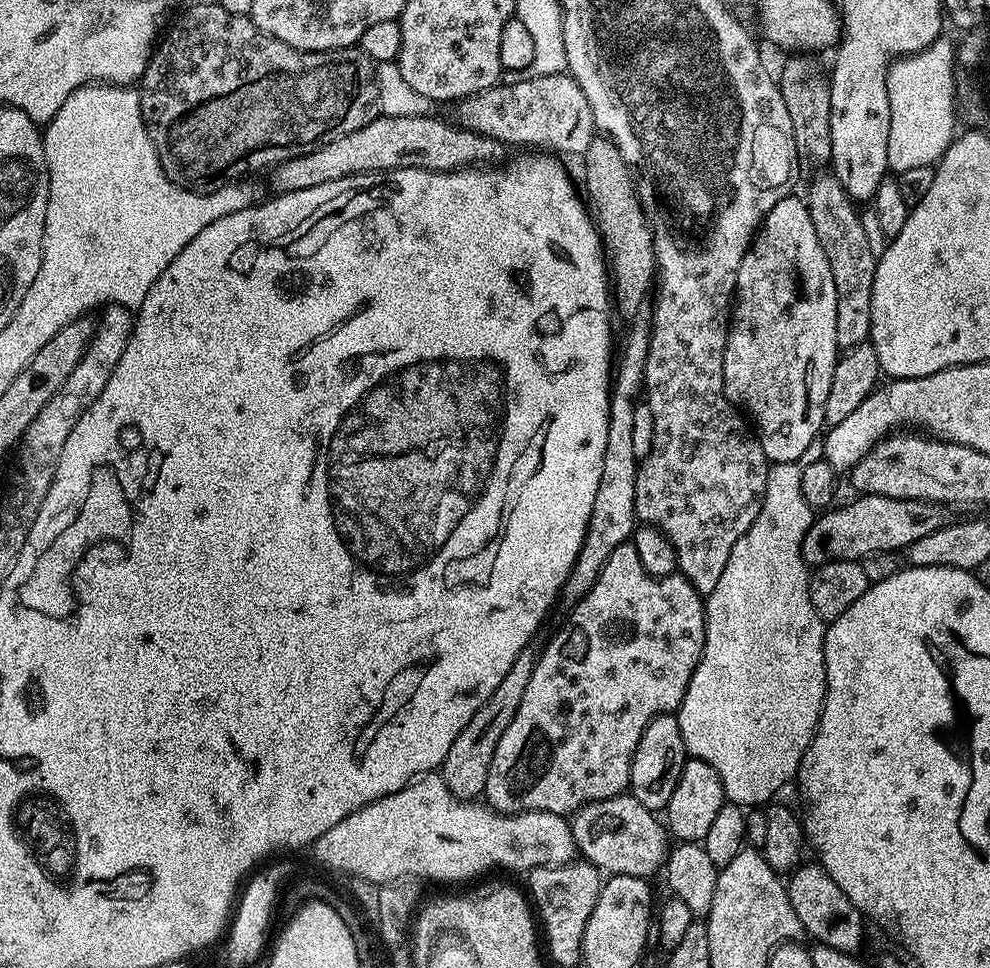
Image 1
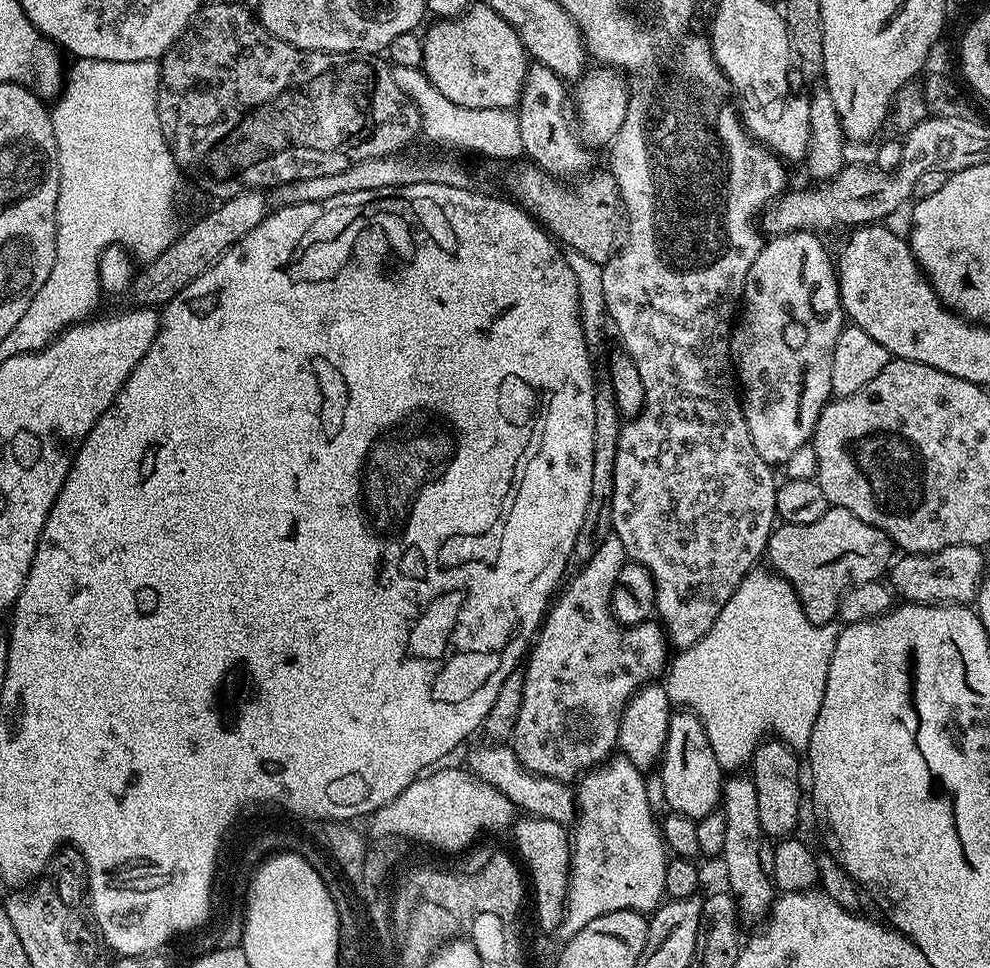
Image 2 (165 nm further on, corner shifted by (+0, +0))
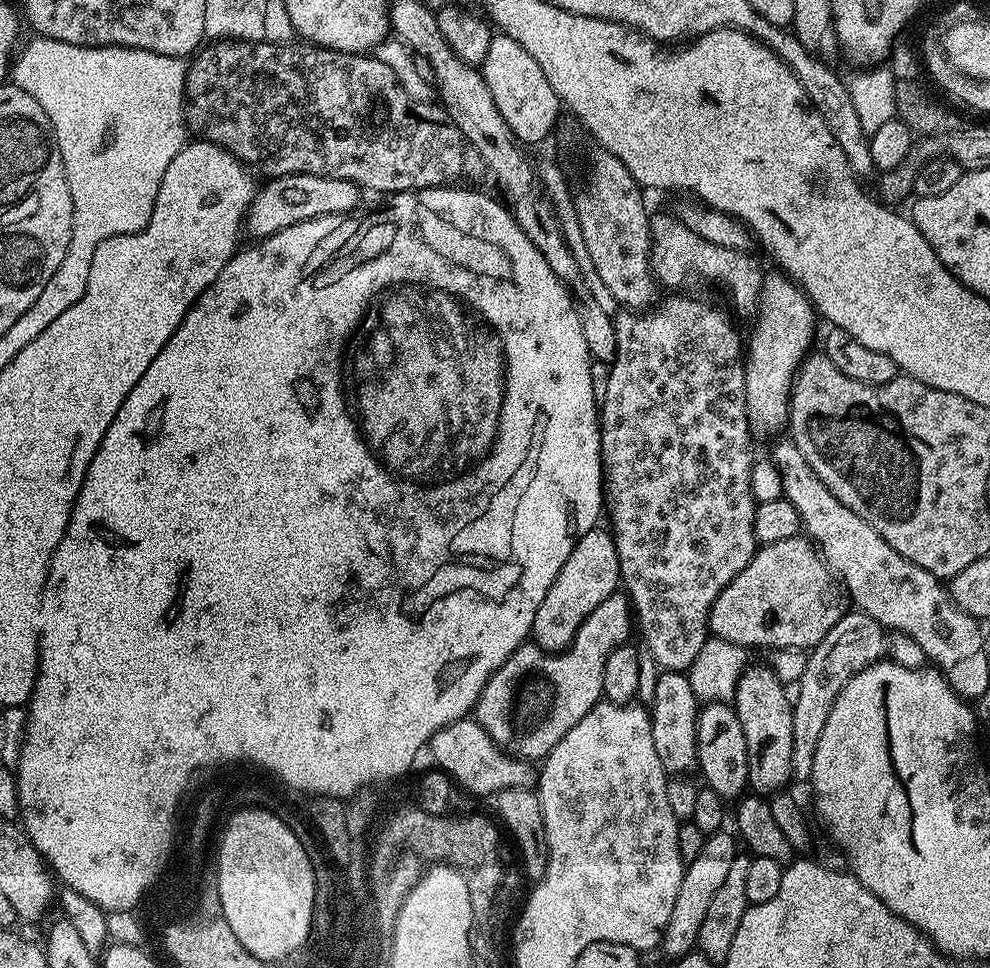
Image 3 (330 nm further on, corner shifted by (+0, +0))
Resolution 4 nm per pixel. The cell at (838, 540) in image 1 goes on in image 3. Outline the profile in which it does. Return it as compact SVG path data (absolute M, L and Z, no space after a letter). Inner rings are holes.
M801 534L794 538L786 538L783 542L774 542L757 547L748 565L718 594L714 606L708 611L708 630L715 639L734 642L739 648L745 650L752 650L755 644L760 648L768 648L767 650L811 650L818 646L818 642L822 642L822 638L826 638L826 634L830 630L834 630L834 626L843 618L845 611L846 593L840 581L836 579L828 565L824 563L816 545L807 535Z

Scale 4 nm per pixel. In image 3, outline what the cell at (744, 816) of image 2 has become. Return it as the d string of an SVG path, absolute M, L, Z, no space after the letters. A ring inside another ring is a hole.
M708 702L698 714L698 772L704 775L703 783L732 802L745 795L748 788L748 751L746 734L742 734L742 722L738 722L735 707L728 702Z

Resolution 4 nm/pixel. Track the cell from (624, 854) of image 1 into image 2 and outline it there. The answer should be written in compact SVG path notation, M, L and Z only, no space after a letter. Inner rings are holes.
M483 742L468 756L467 771L478 777L482 782L494 786L506 798L510 798L521 813L530 816L541 816L550 822L558 822L565 826L571 825L578 815L574 792L565 781L535 776L526 770L516 757L516 751L504 742Z

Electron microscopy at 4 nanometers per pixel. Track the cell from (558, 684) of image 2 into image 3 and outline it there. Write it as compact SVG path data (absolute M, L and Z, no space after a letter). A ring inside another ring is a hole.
M607 527L591 528L574 546L570 558L558 570L558 578L546 590L546 598L542 598L542 606L538 606L538 614L534 614L531 639L549 654L563 652L572 643L574 634L578 634L578 626L586 622L586 618L598 610L601 602L606 602L612 592L621 587L620 555L616 549L616 538Z

